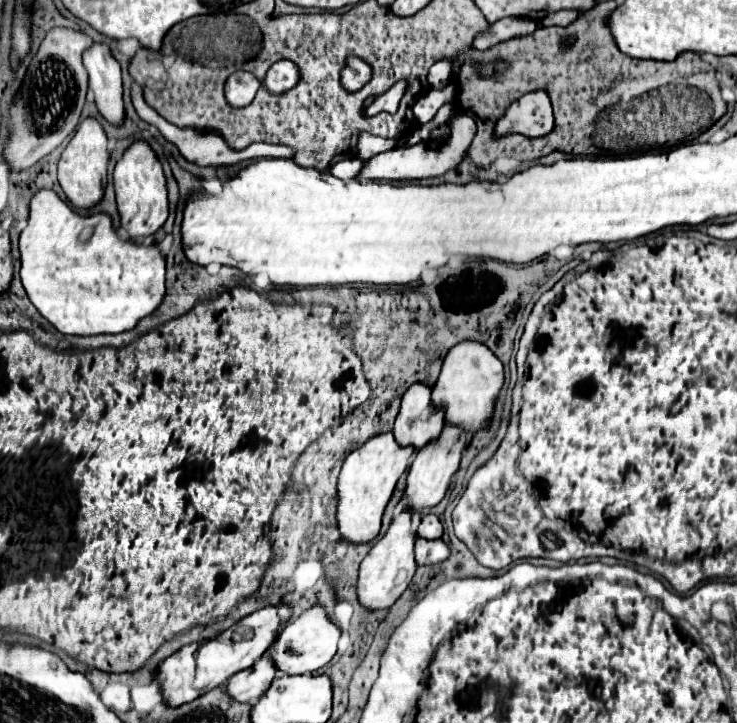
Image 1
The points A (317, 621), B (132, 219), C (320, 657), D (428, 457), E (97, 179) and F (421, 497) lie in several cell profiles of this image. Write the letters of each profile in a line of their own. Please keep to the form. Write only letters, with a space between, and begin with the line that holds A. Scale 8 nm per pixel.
A C
B
D F
E

